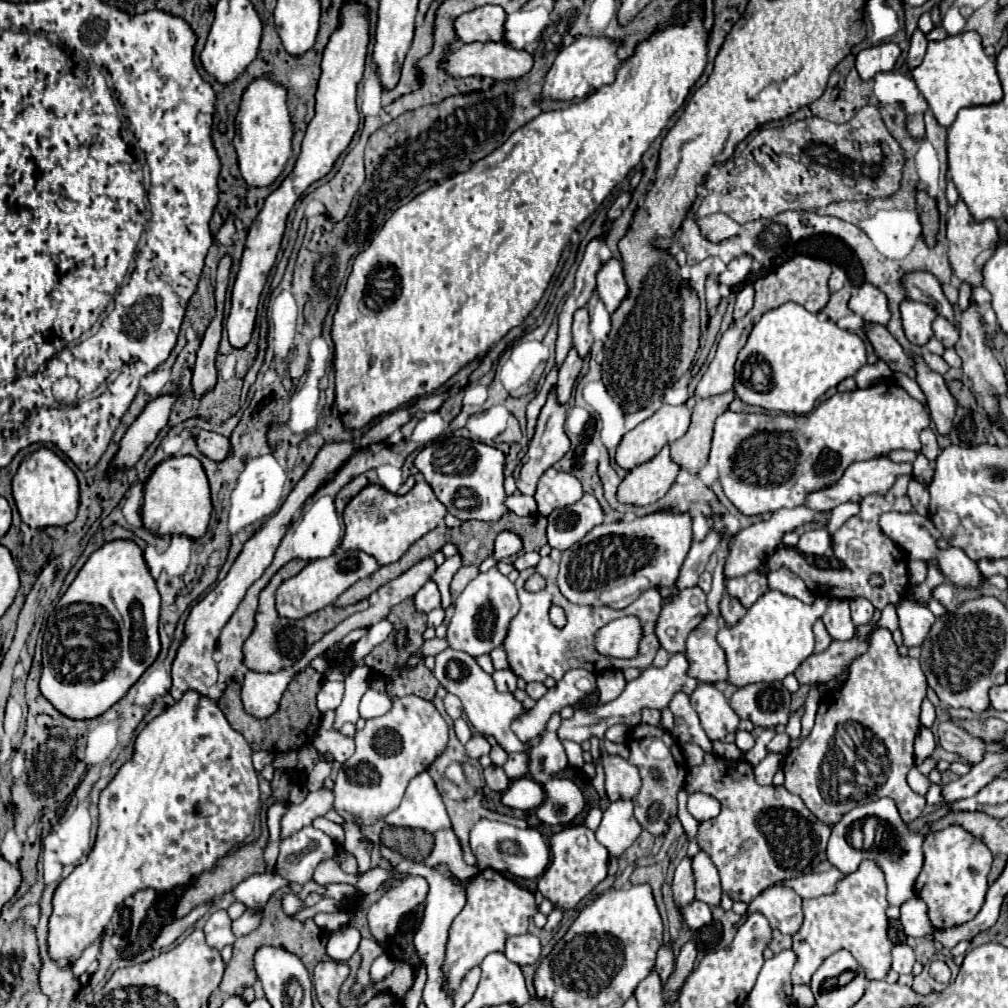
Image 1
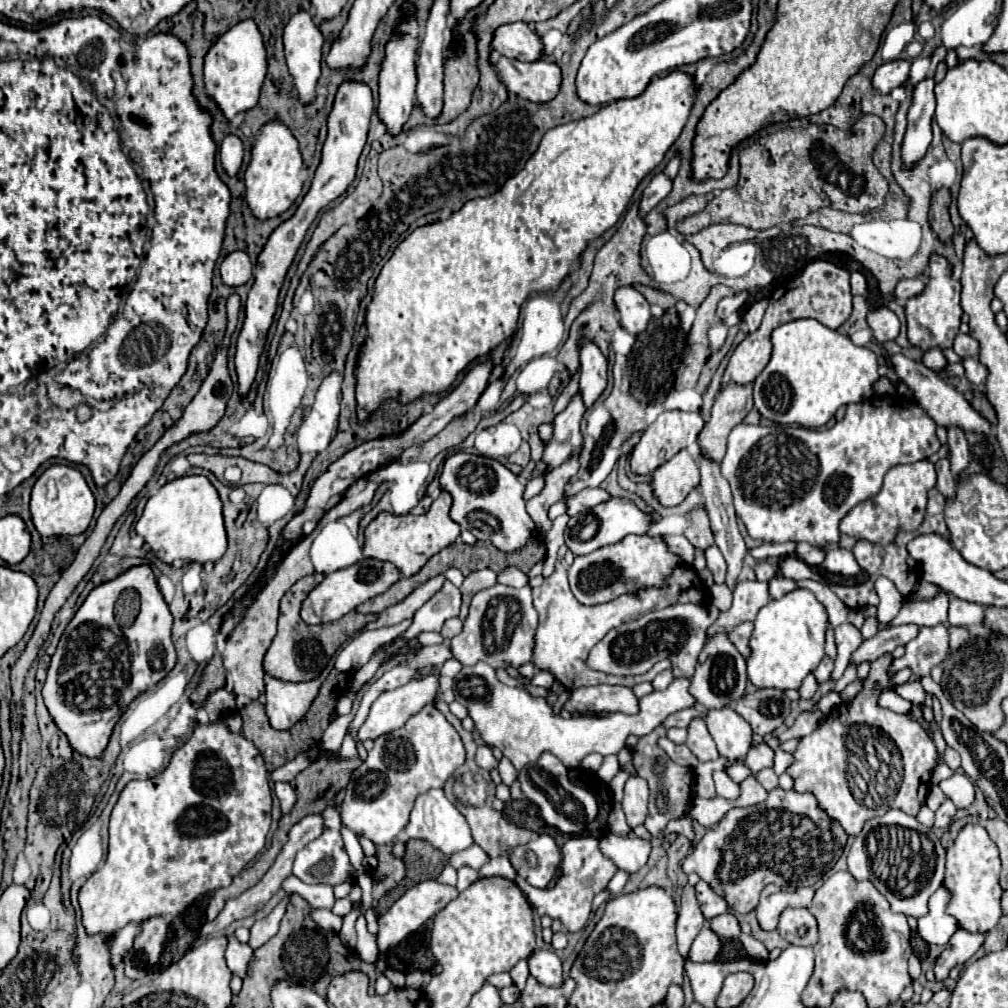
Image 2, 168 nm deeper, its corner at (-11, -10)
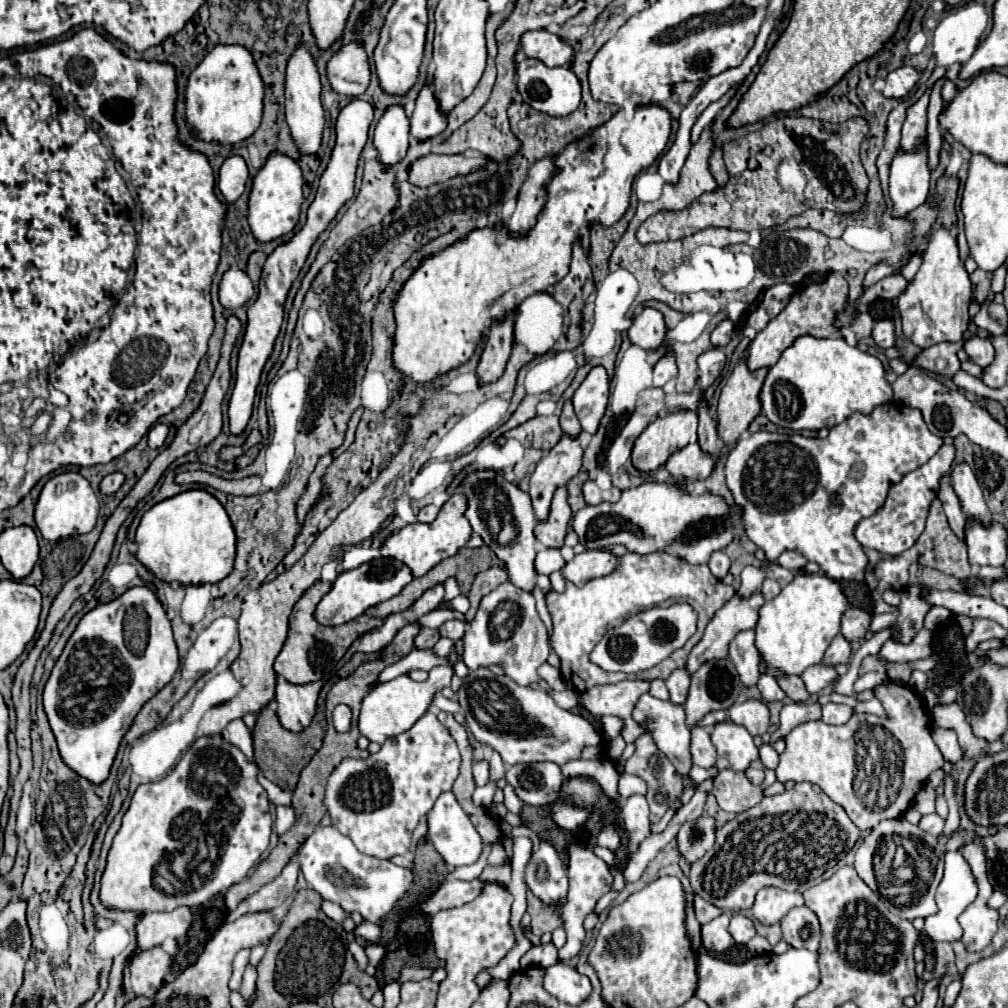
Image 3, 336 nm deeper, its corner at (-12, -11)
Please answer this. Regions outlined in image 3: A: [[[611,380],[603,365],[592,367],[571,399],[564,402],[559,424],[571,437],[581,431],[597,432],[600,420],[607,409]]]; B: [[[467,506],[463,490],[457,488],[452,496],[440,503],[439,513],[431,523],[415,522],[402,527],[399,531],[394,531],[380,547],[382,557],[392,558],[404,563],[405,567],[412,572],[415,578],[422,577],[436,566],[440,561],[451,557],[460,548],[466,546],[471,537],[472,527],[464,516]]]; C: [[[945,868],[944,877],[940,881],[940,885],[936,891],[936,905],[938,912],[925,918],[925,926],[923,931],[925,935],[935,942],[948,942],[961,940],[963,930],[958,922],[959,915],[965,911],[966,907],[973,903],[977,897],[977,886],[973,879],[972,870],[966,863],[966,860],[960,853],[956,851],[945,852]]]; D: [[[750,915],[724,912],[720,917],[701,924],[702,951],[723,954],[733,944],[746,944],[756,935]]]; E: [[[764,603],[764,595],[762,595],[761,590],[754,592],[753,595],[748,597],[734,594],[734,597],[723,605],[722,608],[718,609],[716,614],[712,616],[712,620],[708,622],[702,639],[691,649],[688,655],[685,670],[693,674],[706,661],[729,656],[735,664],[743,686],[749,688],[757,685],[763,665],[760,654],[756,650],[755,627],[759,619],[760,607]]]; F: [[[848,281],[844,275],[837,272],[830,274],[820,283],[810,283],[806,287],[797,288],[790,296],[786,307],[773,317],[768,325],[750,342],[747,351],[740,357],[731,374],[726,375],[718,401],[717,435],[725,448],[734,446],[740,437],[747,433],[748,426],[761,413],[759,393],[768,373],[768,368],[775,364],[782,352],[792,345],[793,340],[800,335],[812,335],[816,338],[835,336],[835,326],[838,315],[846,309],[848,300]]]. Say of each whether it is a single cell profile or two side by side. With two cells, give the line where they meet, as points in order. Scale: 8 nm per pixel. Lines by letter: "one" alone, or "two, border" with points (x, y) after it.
A: two, border (571, 399), (576, 415), (581, 430)
B: one
C: one
D: two, border (732, 913), (727, 924), (727, 932), (735, 942)
E: two, border (754, 630), (751, 628), (742, 630), (729, 643), (729, 655)
F: two, border (746, 351), (744, 359), (749, 370), (756, 370), (762, 367), (767, 368)

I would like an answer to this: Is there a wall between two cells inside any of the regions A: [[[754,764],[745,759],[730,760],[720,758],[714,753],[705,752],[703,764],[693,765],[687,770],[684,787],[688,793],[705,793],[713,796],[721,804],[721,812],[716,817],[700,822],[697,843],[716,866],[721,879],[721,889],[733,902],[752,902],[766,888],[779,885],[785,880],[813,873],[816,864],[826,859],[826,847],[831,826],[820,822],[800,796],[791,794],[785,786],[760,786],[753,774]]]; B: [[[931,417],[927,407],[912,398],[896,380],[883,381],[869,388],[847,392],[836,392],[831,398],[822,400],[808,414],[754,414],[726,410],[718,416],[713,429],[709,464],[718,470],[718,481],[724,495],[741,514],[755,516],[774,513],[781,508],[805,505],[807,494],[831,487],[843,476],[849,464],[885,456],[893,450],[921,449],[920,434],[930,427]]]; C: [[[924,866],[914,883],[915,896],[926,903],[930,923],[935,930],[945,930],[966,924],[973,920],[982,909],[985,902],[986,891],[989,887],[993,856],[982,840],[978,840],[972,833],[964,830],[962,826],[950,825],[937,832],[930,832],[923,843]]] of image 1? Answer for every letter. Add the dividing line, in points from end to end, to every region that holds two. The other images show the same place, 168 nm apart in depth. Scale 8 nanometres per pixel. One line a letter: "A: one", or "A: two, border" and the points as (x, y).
A: one
B: one
C: one

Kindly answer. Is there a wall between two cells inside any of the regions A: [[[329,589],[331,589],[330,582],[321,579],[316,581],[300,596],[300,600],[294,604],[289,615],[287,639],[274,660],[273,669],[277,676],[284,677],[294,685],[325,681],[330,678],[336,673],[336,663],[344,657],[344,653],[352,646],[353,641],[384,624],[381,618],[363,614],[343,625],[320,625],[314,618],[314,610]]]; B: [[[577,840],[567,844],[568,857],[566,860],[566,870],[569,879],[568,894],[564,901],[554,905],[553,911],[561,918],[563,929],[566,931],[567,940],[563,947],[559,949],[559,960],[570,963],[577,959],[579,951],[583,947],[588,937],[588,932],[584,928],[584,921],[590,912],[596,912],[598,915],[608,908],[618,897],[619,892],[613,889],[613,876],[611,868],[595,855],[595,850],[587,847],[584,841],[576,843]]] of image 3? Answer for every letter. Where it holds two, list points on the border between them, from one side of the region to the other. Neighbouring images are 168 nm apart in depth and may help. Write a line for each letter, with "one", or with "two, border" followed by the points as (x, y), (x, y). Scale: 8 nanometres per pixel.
A: one
B: two, border (612, 889), (608, 890), (595, 903), (593, 911)

